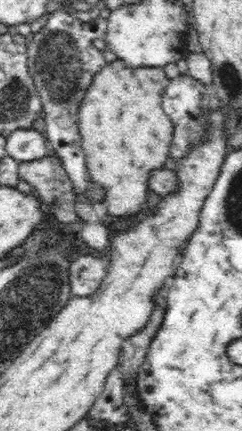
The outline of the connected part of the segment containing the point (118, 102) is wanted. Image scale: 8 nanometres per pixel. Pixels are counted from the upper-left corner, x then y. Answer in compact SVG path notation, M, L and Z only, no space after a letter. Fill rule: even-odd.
M122 61L106 62L97 72L93 84L86 90L86 96L78 110L79 133L82 135L82 148L86 155L86 166L90 182L102 186L106 192L104 204L110 216L114 218L132 218L148 210L148 178L152 170L164 169L170 158L170 144L173 141L174 125L162 108L165 88L172 79L172 74L163 67L128 69Z

